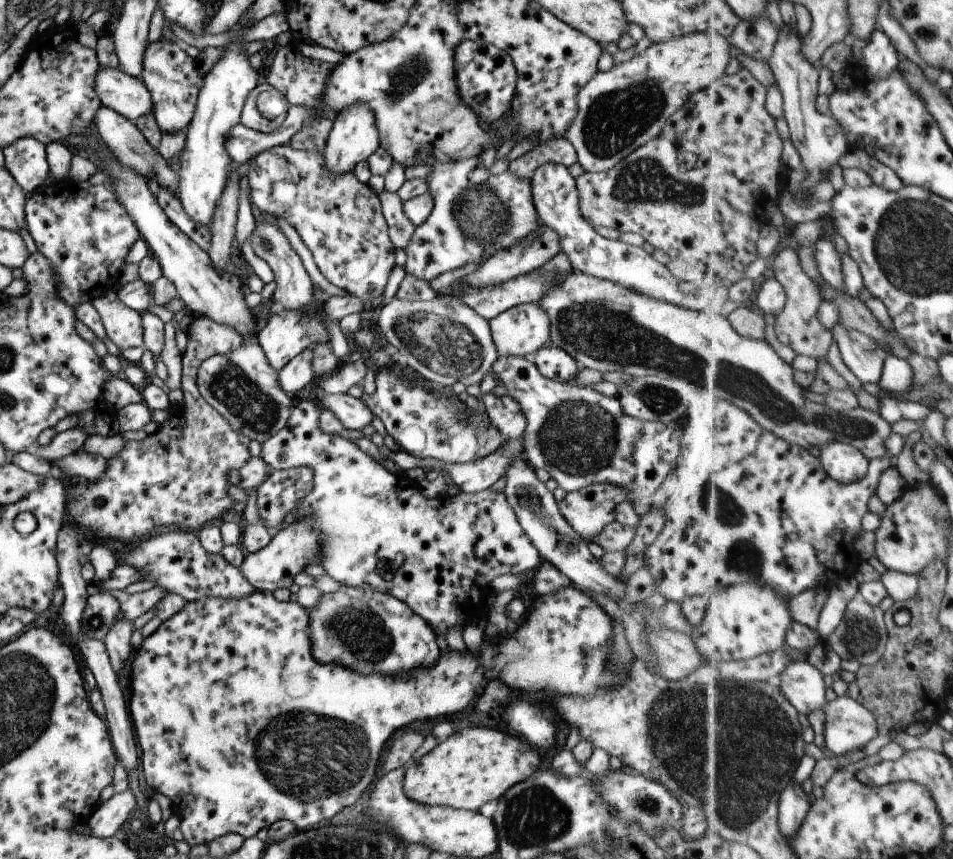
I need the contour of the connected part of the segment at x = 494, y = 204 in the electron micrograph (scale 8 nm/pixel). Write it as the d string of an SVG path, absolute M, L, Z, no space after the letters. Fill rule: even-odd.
M432 156L426 158L430 174L425 179L434 206L428 218L416 227L405 248L407 274L430 281L470 262L484 262L540 230L542 222L532 200L530 179L518 178L507 171L496 176L480 166L478 158L452 162L436 162Z

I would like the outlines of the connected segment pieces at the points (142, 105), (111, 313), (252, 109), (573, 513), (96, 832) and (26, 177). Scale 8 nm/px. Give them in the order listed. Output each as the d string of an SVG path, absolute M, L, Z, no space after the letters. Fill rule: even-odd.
M100 67L98 74L96 74L94 88L96 88L96 92L98 92L104 107L111 108L128 120L134 122L136 118L152 112L152 96L145 88L141 77L129 76L120 69L110 70L110 68Z
M115 291L93 300L106 334L121 350L130 346L144 347L142 315L120 302Z
M261 79L245 100L241 123L256 132L270 134L286 120L289 105L285 96Z
M600 482L568 492L558 506L566 522L582 536L582 540L589 542L605 526L616 521L616 506L627 496L628 490Z
M130 789L100 803L87 821L91 834L100 838L114 836L136 806L136 798Z
M19 138L4 148L5 167L16 184L30 196L49 175L46 147L34 138Z

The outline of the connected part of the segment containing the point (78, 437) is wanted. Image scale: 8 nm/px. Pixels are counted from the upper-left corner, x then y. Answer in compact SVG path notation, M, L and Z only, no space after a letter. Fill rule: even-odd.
M74 426L54 436L54 440L50 444L39 446L38 457L53 464L68 454L79 452L88 437L89 435L84 432L84 428Z

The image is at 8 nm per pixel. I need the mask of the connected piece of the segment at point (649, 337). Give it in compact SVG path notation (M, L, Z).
M570 272L569 276L560 276L553 290L548 290L536 304L551 320L551 344L568 352L580 369L589 368L603 373L620 371L620 374L629 374L632 378L667 372L689 382L699 401L707 390L704 383L708 380L709 385L718 392L716 399L728 402L733 400L736 406L750 411L762 428L796 446L822 449L824 444L830 445L831 442L847 442L864 451L872 461L886 458L890 453L887 442L894 433L894 428L883 413L860 407L850 412L827 414L824 404L806 398L806 388L794 379L796 368L792 363L786 362L767 341L742 336L730 322L724 304L691 311L666 300L638 294L636 290L628 290L618 282L588 276L584 272Z

